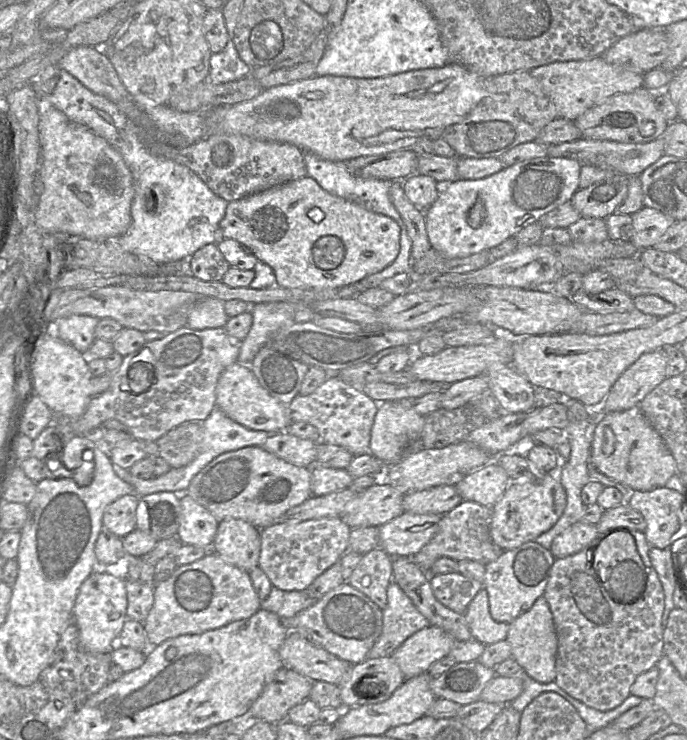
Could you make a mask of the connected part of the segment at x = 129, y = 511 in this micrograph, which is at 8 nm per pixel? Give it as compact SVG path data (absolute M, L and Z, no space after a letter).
M135 493L124 495L110 505L103 514L103 528L120 538L136 529L136 509L139 496Z

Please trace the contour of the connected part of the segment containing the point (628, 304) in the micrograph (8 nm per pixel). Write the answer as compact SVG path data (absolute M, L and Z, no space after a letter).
M616 287L599 293L590 293L580 289L567 298L583 311L598 314L623 313L635 309L633 298Z

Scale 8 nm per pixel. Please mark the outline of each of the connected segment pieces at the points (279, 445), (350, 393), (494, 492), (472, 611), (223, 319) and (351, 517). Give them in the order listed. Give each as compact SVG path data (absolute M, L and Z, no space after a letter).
M287 432L271 434L262 447L295 466L311 468L316 464L318 442L302 439Z
M330 374L323 384L321 384L313 393L303 396L298 394L289 404L288 404L288 417L291 422L307 422L315 426L319 433L319 443L333 444L345 448L354 456L361 455L369 452L371 429L373 426L374 418L378 410L378 404L368 397L365 393L356 388L343 382L336 374Z
M493 460L465 476L455 487L463 501L492 507L510 484L511 480L505 470Z
M479 590L463 614L470 629L472 639L485 646L505 640L509 631L509 623L495 621L489 611L488 593Z
M203 297L189 311L186 326L195 330L222 328L226 326L228 318L223 301Z
M379 479L348 503L341 519L351 528L379 527L400 516L403 494L397 488Z

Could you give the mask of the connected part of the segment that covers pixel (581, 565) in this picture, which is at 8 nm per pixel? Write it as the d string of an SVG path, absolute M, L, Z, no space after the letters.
M616 528L599 533L594 540L579 552L564 558L556 558L550 570L549 580L543 596L552 612L558 639L555 682L573 698L600 711L611 710L619 706L630 695L630 687L637 676L656 666L663 655L662 615L664 612L664 591L649 559L649 550L650 544L644 532L627 528Z

